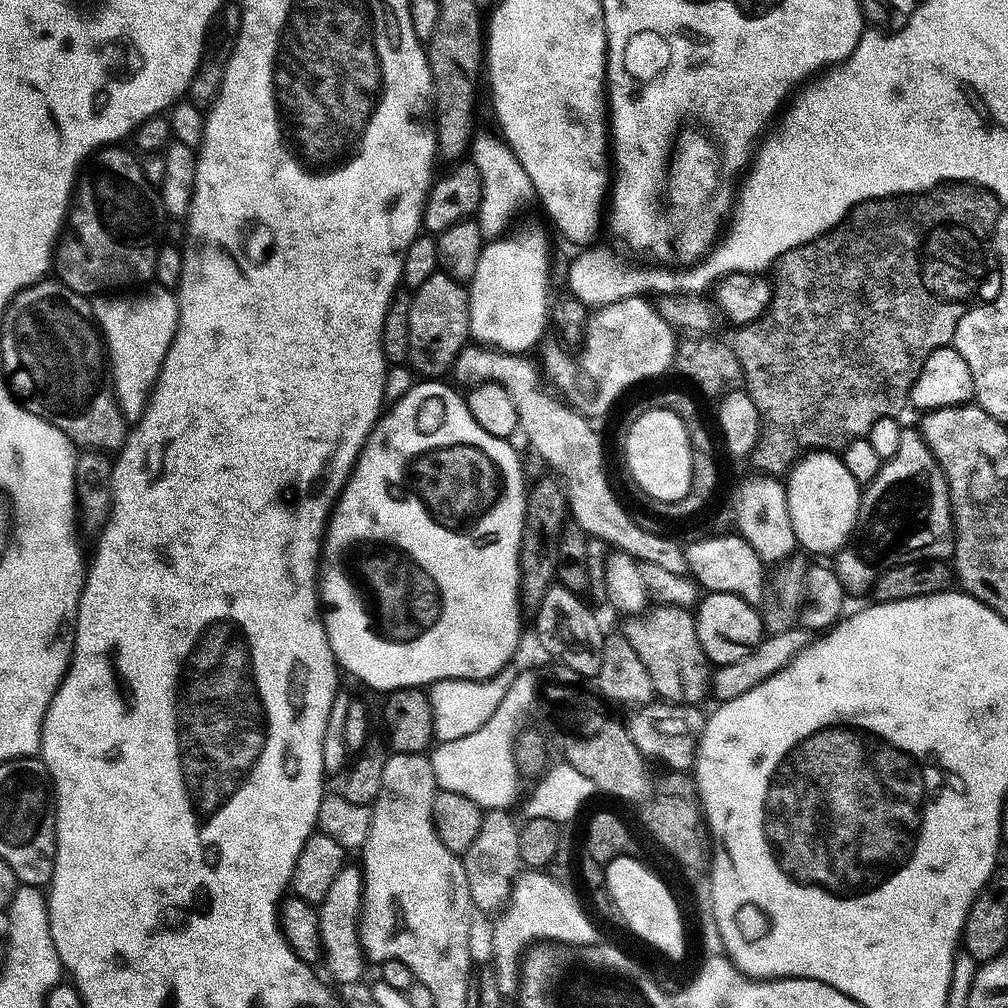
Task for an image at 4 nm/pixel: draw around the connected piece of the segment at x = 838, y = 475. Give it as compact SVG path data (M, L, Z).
M814 451L797 459L786 480L791 521L794 524L794 534L799 547L805 553L813 552L816 556L835 557L852 539L856 532L856 524L860 520L860 501L862 485L854 482L850 470L846 470L843 459L835 452Z

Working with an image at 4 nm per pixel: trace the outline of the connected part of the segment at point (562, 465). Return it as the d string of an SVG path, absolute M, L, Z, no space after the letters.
M469 346L462 350L450 376L461 389L471 390L494 384L498 388L505 388L510 398L514 398L522 436L557 472L552 471L561 480L563 491L567 494L571 519L583 533L617 551L627 553L639 563L650 563L673 574L687 575L688 563L683 545L638 526L618 501L605 470L604 444L593 428L595 425L568 406L559 395L553 394L541 365L536 360L535 364L528 359L532 358L524 354L497 352L487 346Z

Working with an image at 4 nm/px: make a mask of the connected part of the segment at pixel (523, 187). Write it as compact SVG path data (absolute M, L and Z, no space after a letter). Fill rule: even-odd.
M479 133L474 139L470 149L470 162L479 172L483 182L483 194L480 208L476 215L479 229L486 242L501 239L514 214L528 202L535 201L537 197L530 176L523 169L521 162L501 137L497 135Z

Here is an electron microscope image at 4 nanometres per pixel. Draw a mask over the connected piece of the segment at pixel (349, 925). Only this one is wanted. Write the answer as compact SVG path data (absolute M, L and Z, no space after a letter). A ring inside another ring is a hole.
M346 866L342 874L338 874L338 879L334 881L334 886L330 890L326 902L318 905L320 913L320 941L324 947L323 967L328 967L328 972L332 975L331 983L336 986L346 984L358 984L365 979L364 964L366 957L364 948L360 945L360 918L364 915L364 873L359 867Z

